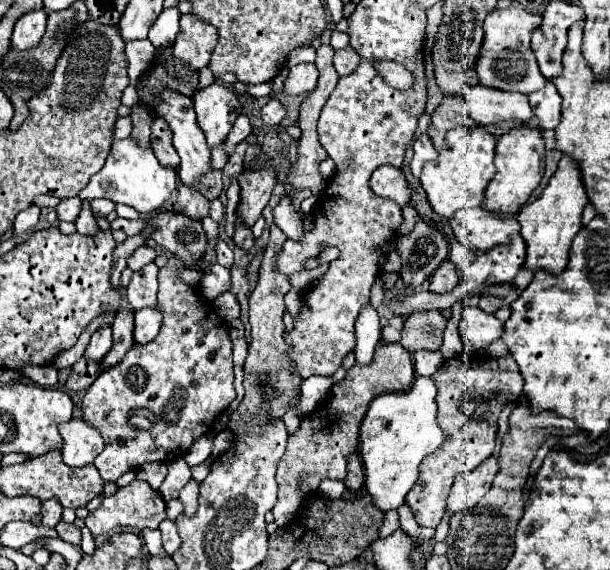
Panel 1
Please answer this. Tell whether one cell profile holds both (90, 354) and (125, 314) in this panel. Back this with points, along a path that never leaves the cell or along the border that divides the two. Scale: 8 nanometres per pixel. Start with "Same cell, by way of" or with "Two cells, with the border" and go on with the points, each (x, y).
Two cells, with the border (100, 364), (103, 362), (103, 357), (107, 356), (107, 353), (111, 350), (111, 347), (113, 346), (111, 326)

